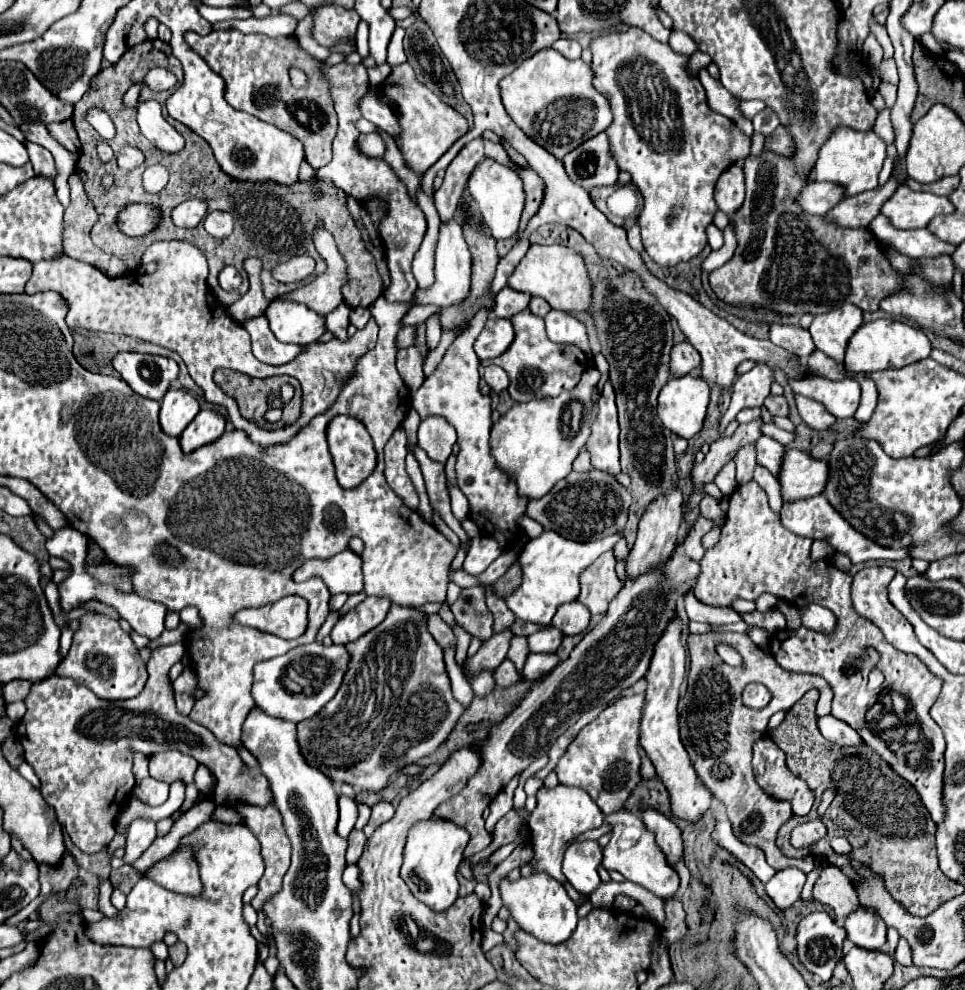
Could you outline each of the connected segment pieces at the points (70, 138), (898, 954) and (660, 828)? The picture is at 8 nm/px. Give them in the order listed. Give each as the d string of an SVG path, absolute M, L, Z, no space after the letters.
M65 121L65 123L51 123L47 127L51 129L51 135L57 139L65 147L73 147L73 151L79 149L79 139L77 139L77 131L73 127L73 121Z
M899 939L899 945L897 945L897 949L895 949L895 953L893 953L893 959L897 959L901 965L913 965L913 961L911 961L911 949L909 949L909 943L905 941L905 939Z
M655 809L641 811L641 819L647 825L647 829L655 833L657 845L661 847L661 851L665 851L665 857L667 857L669 865L675 869L675 865L681 861L681 851L683 851L683 841L681 841L679 827Z

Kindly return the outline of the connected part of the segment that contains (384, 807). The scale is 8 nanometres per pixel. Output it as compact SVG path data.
M381 801L381 803L373 805L373 815L371 815L369 823L365 825L363 833L365 833L367 837L371 837L371 835L373 835L373 831L375 831L379 825L383 825L385 821L389 821L389 819L393 817L393 813L395 813L395 807L393 807L391 803L385 803L385 801Z

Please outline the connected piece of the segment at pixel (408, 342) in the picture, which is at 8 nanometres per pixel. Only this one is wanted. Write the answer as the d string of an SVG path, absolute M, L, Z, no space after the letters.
M405 326L397 335L397 347L410 347L417 339L416 326Z

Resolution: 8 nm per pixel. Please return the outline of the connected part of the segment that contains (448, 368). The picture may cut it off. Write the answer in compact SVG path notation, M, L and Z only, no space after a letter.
M479 311L471 321L469 329L461 333L451 347L447 349L443 361L437 371L425 379L425 383L413 393L411 407L419 413L421 419L429 417L445 417L457 431L459 455L457 455L457 483L469 501L469 517L477 523L483 537L493 537L501 549L505 549L511 541L521 537L519 517L525 515L527 497L517 493L517 485L509 473L497 467L489 453L489 431L491 431L491 397L479 391L479 357L473 351L473 343L485 321L489 319L487 311Z

